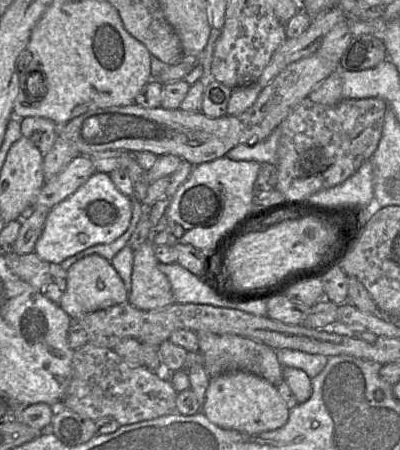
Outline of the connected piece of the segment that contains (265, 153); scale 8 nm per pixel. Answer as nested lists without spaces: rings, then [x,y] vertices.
[[[279,126],[263,141],[254,145],[239,144],[226,153],[226,157],[231,160],[255,161],[258,163],[269,163],[277,167],[278,165],[278,143],[280,139]]]

